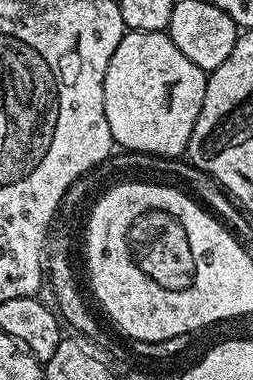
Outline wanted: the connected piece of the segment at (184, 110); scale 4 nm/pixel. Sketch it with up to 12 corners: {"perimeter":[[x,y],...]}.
{"perimeter":[[128,30],[104,81],[113,143],[181,157],[208,74]]}

